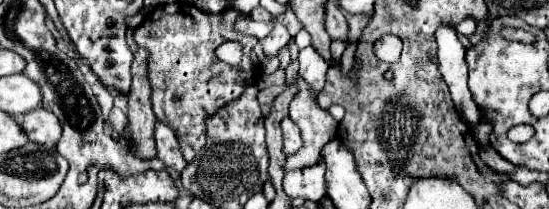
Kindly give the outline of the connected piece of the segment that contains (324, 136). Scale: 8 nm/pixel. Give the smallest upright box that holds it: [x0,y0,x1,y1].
[285,76,339,170]

